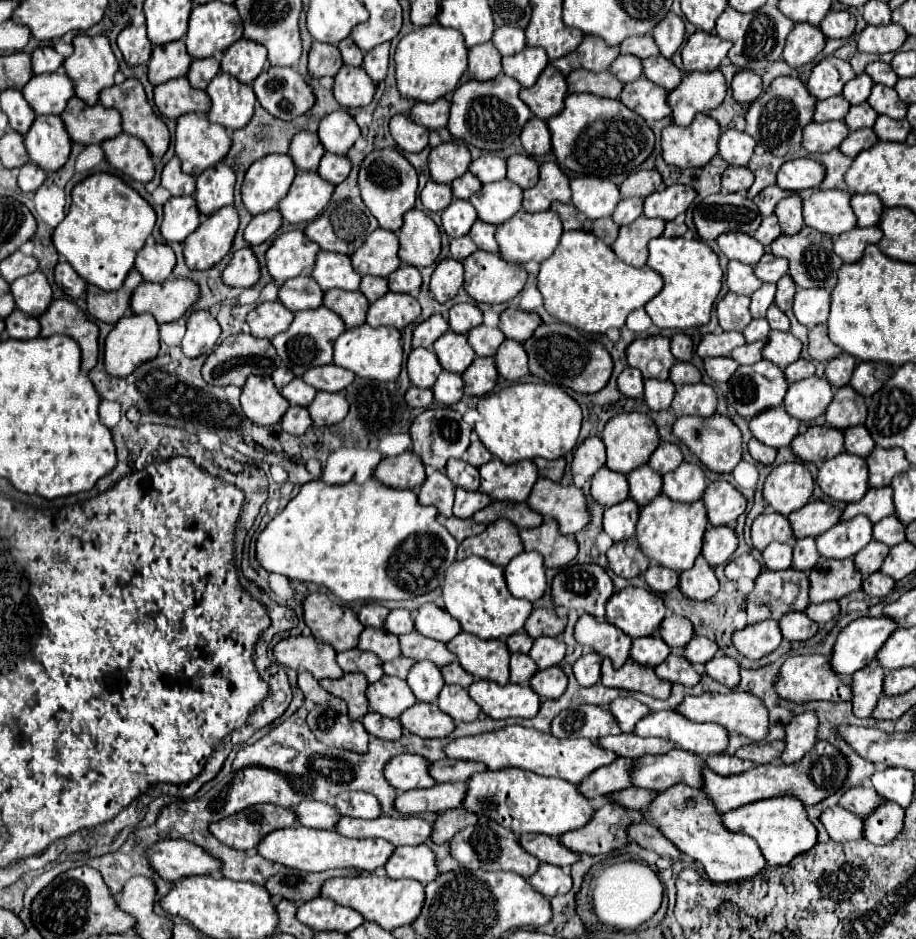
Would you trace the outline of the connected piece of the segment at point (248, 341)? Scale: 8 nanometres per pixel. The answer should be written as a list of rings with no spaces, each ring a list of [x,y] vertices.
[[[233,335],[227,337],[205,361],[201,373],[203,379],[209,385],[219,385],[219,387],[227,387],[227,385],[237,385],[241,387],[247,379],[247,375],[271,375],[277,367],[281,365],[281,359],[275,351],[275,347],[271,345],[269,339],[257,339],[253,335]]]

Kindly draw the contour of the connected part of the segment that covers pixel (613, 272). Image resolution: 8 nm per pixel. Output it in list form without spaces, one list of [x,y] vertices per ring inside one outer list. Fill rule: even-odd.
[[[565,231],[555,253],[541,263],[541,271],[537,275],[537,287],[545,299],[545,309],[553,317],[587,333],[605,333],[609,327],[621,329],[631,311],[649,303],[661,291],[663,279],[649,267],[637,269],[623,263],[621,259],[617,259],[617,255],[609,245],[605,245],[589,231]]]

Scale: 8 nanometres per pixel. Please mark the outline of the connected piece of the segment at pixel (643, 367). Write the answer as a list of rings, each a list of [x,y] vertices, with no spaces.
[[[653,335],[653,337],[647,337],[647,339],[635,339],[629,347],[627,347],[627,361],[631,367],[649,373],[647,371],[647,363],[651,359],[659,359],[663,363],[663,371],[665,377],[661,377],[661,373],[657,375],[657,379],[667,379],[669,375],[669,369],[671,365],[677,363],[677,359],[671,355],[669,351],[669,339],[663,337],[663,335]]]

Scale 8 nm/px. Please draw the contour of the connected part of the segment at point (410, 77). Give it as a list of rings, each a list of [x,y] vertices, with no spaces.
[[[439,23],[419,27],[405,35],[395,49],[395,69],[397,87],[401,95],[415,101],[437,101],[445,93],[453,91],[467,69],[467,47],[461,33],[451,27],[441,27]]]

